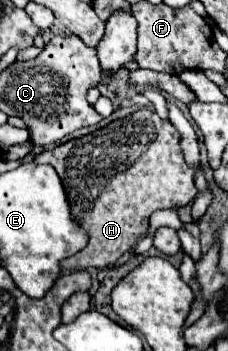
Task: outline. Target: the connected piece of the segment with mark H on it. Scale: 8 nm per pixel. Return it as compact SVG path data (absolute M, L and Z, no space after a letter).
M149 112L145 118L127 116L115 120L93 134L69 140L53 148L45 148L41 154L35 156L37 164L51 164L57 170L65 186L73 218L77 218L77 222L91 236L89 244L81 252L77 252L77 256L71 256L61 262L63 270L75 272L85 268L111 268L147 232L149 218L155 210L183 208L193 202L197 194L197 186L195 186L197 170L185 162L179 142L181 142L181 134L177 132L177 128L169 120L159 118L157 112Z

